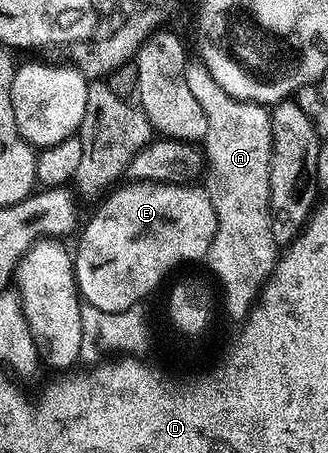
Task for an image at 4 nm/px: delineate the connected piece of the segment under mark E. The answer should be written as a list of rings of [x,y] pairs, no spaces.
[[[165,182],[145,183],[123,183],[115,187],[109,193],[111,196],[99,206],[98,213],[87,222],[86,229],[78,240],[78,249],[73,249],[74,280],[78,284],[81,299],[98,312],[129,313],[135,306],[142,304],[141,300],[149,292],[157,290],[158,283],[177,264],[182,264],[185,260],[205,261],[216,234],[216,210],[205,187]]]

